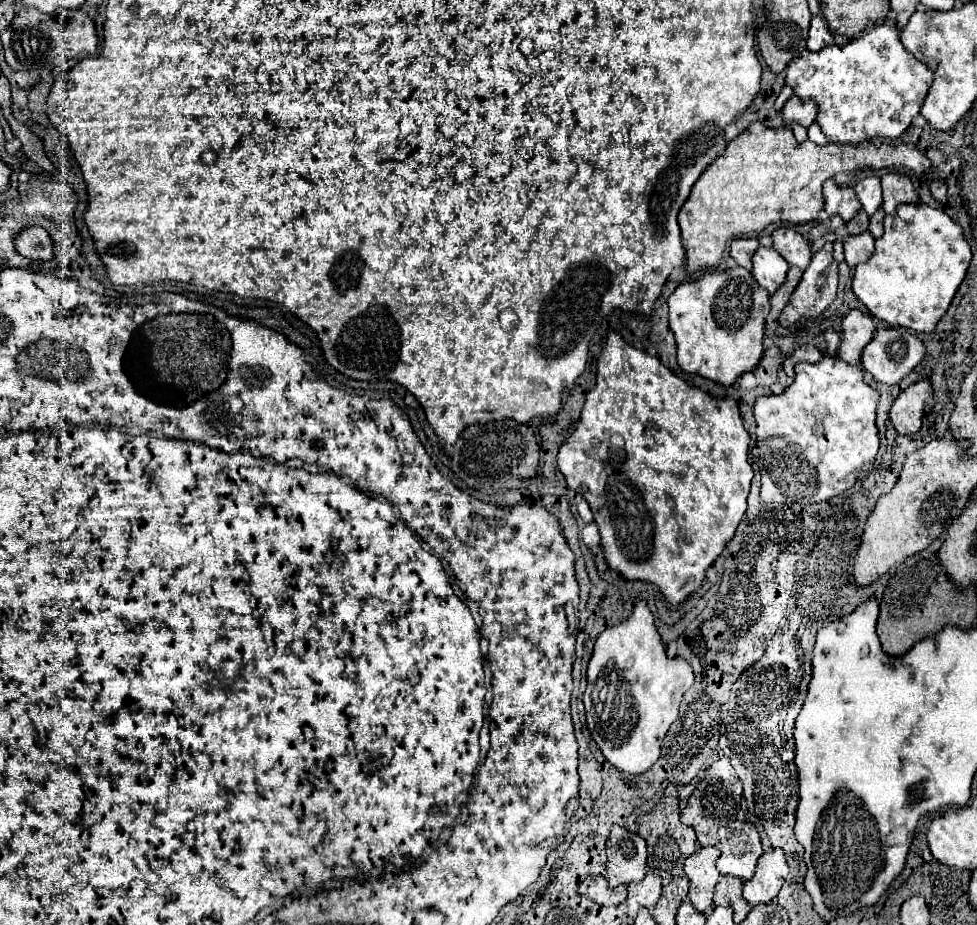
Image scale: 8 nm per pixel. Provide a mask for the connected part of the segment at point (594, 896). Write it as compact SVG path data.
M596 876L596 878L586 878L580 884L578 894L590 898L596 904L614 906L614 904L620 904L626 900L626 886L618 886L616 890L612 890L602 876Z

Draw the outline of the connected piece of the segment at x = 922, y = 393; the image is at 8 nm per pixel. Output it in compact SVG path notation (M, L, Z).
M928 378L908 386L892 404L890 422L898 434L916 434L922 428L922 416L932 412L934 394Z

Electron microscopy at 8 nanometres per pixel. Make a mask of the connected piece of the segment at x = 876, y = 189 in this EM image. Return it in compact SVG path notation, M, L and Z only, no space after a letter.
M868 176L868 178L860 180L854 186L854 192L862 204L862 210L868 216L874 216L874 212L882 206L882 186L876 176Z

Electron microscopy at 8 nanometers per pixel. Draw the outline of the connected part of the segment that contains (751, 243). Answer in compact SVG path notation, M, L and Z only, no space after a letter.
M736 238L732 240L730 254L732 258L746 270L752 270L752 256L758 250L758 240L756 238Z

